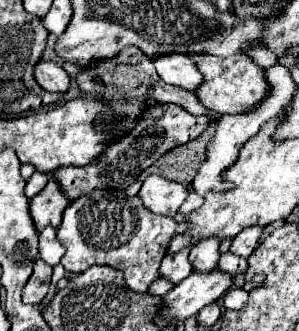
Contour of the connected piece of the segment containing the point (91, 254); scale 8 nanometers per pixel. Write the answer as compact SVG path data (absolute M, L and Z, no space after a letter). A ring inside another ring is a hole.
M93 191L93 195L81 195L81 199L75 199L69 203L69 207L63 213L63 221L57 229L57 239L65 247L65 255L61 259L61 265L69 273L83 273L91 265L117 265L117 269L125 271L125 283L131 291L145 293L149 283L159 279L159 265L165 257L165 249L175 235L177 221L173 217L151 213L143 207L139 197L127 197L125 193L117 191Z

